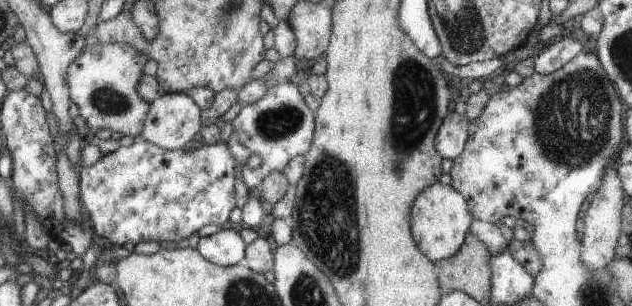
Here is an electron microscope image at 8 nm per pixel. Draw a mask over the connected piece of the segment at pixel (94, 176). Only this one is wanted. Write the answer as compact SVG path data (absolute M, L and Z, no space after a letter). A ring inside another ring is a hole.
M138 136L133 145L119 147L112 153L103 154L95 165L81 166L79 169L80 203L83 213L93 227L95 235L109 239L116 246L128 241L139 244L149 241L179 242L193 233L214 223L223 227L229 221L229 213L235 207L235 157L220 141L213 145L199 147L196 153L185 153L183 149L165 150L151 145Z

